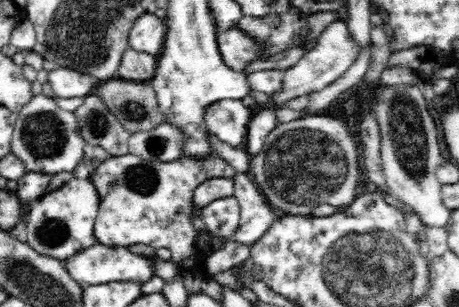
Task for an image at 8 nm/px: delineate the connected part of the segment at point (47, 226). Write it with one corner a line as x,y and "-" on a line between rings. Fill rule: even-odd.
73,177
62,186
35,199
26,218
26,243
39,254
65,264
77,252
83,252
85,248
91,248
98,243
94,226
99,206
99,193
91,178

